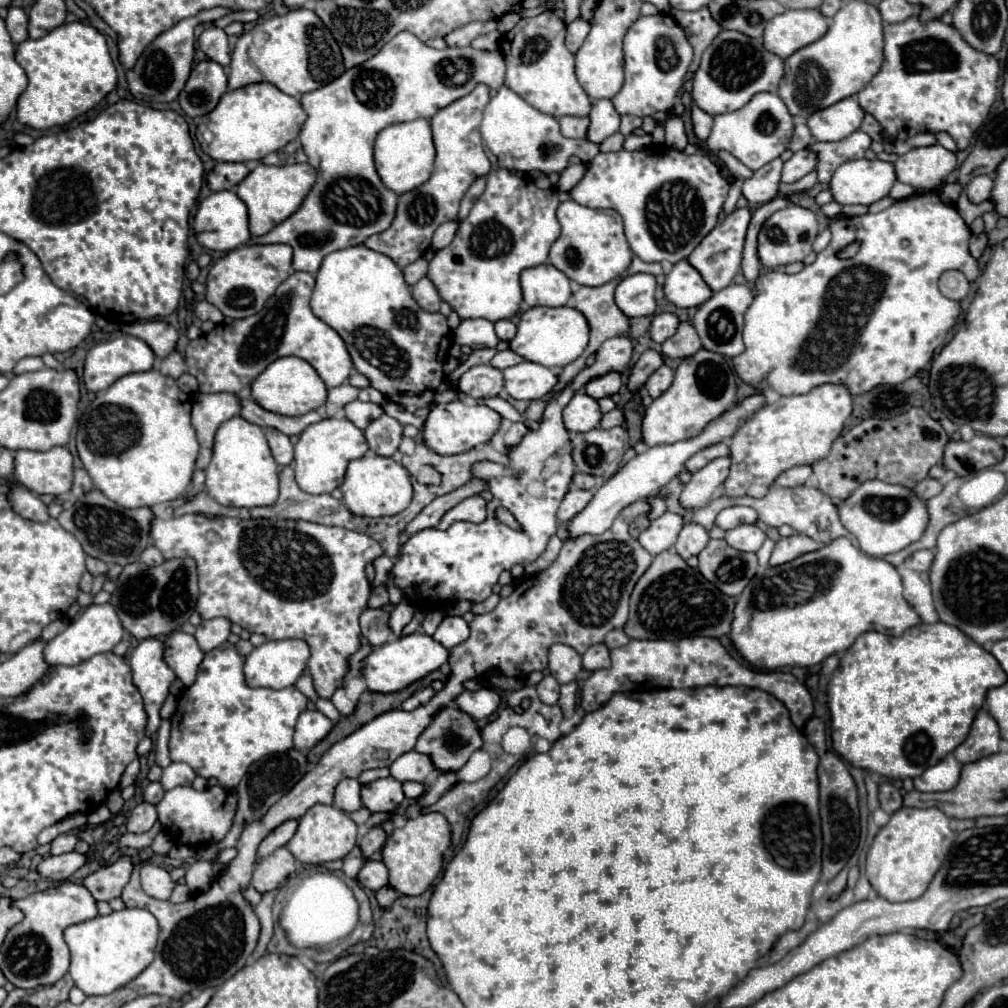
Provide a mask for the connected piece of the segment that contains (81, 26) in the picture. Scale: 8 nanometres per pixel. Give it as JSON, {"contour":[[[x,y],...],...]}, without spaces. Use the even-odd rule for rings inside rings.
{"contour":[[[68,22],[50,30],[38,40],[24,40],[16,46],[16,62],[28,74],[28,88],[18,98],[18,122],[36,130],[48,130],[52,126],[63,126],[72,122],[76,116],[84,114],[96,106],[108,92],[116,88],[118,76],[114,62],[110,58],[104,36],[86,22]]]}

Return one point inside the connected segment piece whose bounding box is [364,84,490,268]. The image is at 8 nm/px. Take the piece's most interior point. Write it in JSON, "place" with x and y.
{"place":[460,159]}

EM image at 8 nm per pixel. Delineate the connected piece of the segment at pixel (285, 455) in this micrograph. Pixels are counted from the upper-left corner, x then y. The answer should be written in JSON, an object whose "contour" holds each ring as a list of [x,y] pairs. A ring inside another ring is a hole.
{"contour":[[[266,428],[264,434],[266,434],[266,440],[268,440],[268,444],[270,444],[270,450],[272,450],[274,460],[276,460],[280,466],[292,464],[292,460],[294,460],[294,446],[292,446],[290,438],[288,438],[286,434],[274,430],[274,428]]]}

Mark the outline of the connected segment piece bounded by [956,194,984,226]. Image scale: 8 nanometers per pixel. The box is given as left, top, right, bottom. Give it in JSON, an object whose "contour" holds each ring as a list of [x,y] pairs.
{"contour":[[[962,194],[960,196],[960,200],[956,202],[956,208],[958,208],[958,212],[960,212],[960,216],[964,218],[964,222],[966,222],[966,226],[970,226],[972,224],[972,220],[976,218],[976,216],[982,216],[984,212],[982,212],[982,208],[980,206],[974,206],[972,202],[968,202],[968,198]]]}

